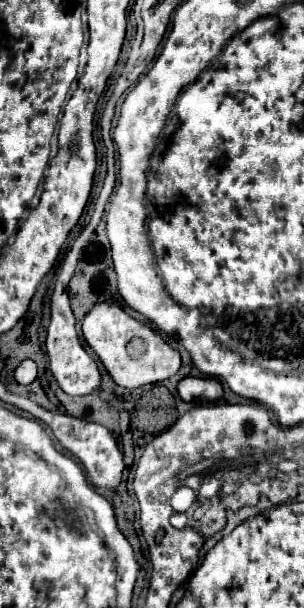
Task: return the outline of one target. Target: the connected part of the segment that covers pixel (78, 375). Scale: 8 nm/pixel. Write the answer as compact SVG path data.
M91 217L88 225L82 230L77 240L75 240L59 268L55 291L52 293L50 325L48 325L48 331L46 331L46 333L48 333L48 335L46 335L46 353L48 353L48 359L50 359L52 377L56 379L58 387L60 387L66 395L74 395L74 397L90 395L90 393L98 391L100 385L102 385L102 377L100 377L98 365L96 365L94 359L86 353L86 349L82 347L82 343L80 343L80 339L78 339L78 333L76 333L76 329L74 329L76 319L74 319L74 315L72 315L70 299L68 299L68 293L66 293L66 287L68 287L80 257L90 243L90 239L92 239L92 235L98 223L95 224L95 227L92 227Z

